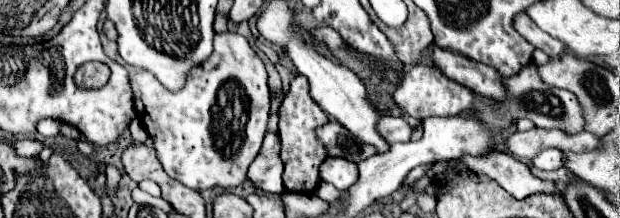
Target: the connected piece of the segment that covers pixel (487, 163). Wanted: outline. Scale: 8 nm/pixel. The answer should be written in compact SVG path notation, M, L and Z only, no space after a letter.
M490 151L488 155L474 157L474 155L462 155L460 159L470 171L488 175L494 179L502 189L506 189L512 197L524 199L534 193L554 193L556 185L536 179L530 173L530 167L516 157L502 153L502 151Z

